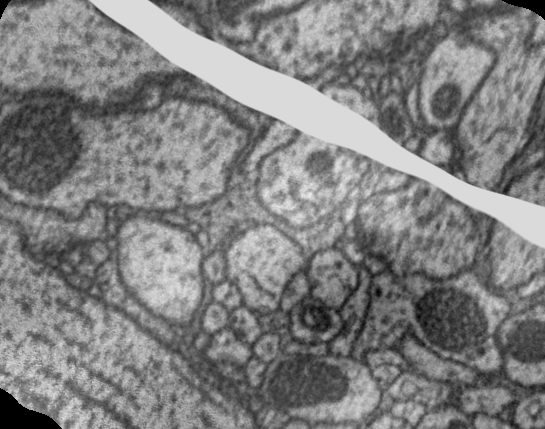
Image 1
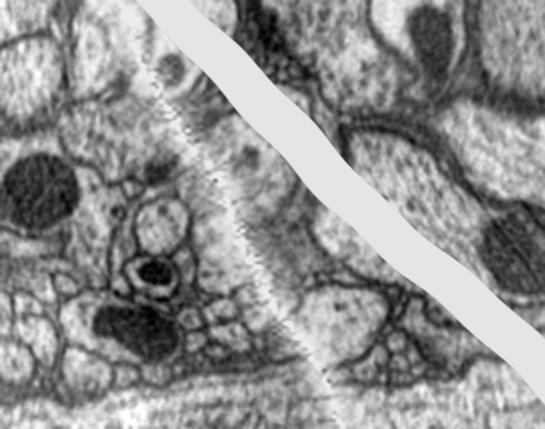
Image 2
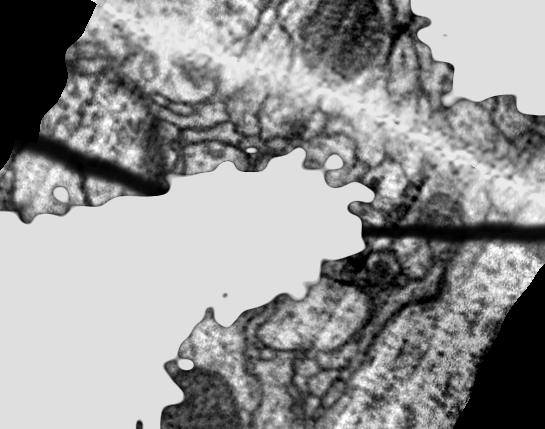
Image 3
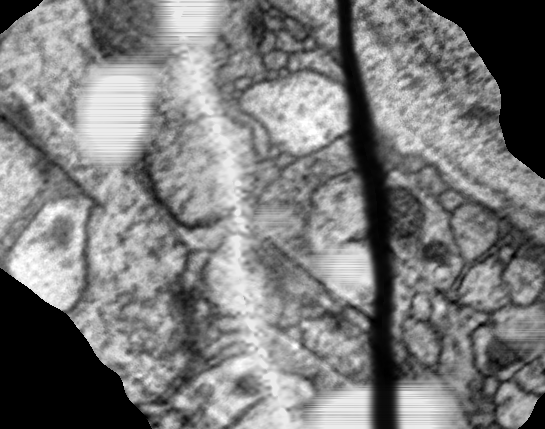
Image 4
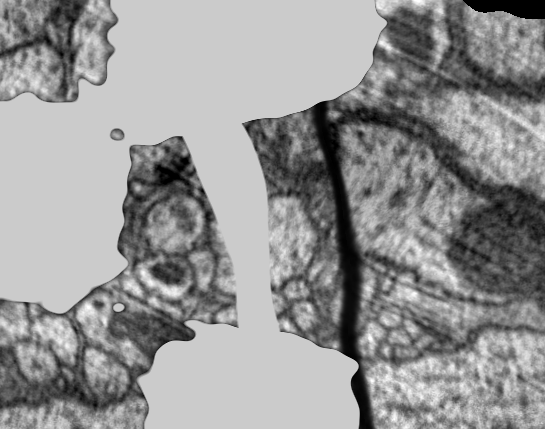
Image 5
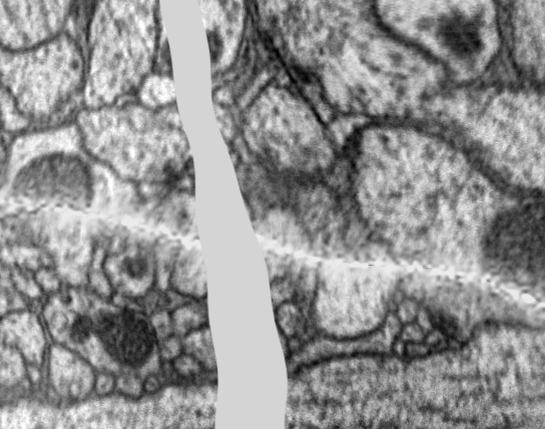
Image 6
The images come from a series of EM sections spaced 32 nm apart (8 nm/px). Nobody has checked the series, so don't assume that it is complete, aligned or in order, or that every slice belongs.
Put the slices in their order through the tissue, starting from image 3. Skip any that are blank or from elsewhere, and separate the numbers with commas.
3, 4, 6, 5, 2, 1

